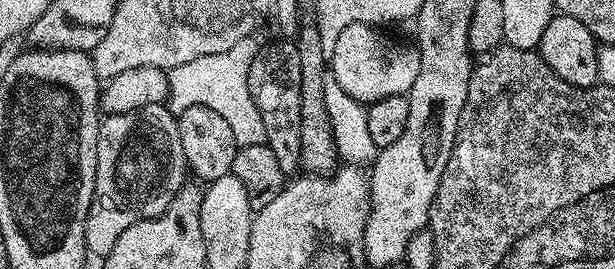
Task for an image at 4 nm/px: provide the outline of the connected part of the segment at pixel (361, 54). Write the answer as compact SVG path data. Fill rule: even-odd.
M351 24L337 31L336 41L330 49L330 76L338 82L338 86L342 86L342 90L346 90L346 94L350 94L350 98L371 102L387 96L405 95L414 86L414 78L418 78L420 65L419 47L411 43L403 44L400 40L391 40L384 32L387 31L371 24Z

